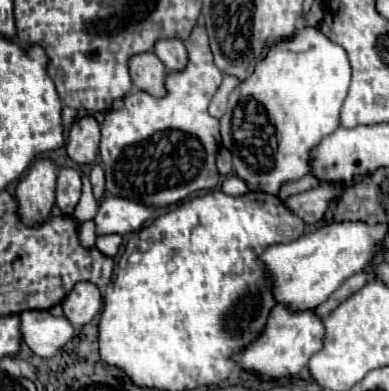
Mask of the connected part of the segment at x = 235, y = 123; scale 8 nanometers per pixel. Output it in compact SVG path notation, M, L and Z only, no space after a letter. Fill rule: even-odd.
M303 26L295 32L295 36L291 36L291 40L279 40L279 44L273 44L267 56L257 62L255 72L247 80L239 82L239 86L231 92L227 112L221 118L223 146L233 154L233 168L237 176L245 180L251 190L277 194L283 182L309 174L309 152L323 136L329 136L339 128L339 110L347 96L349 82L351 66L347 52L323 36L317 28Z

